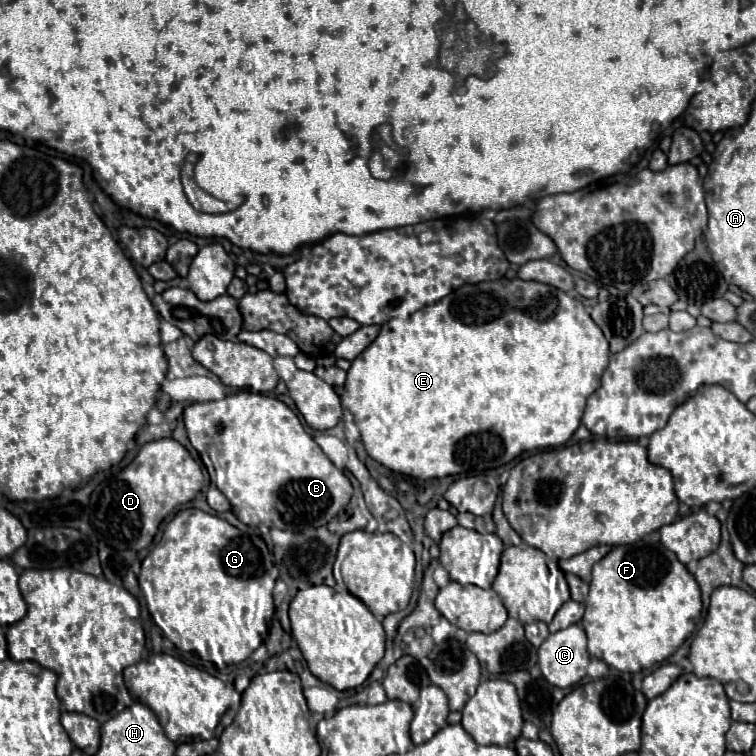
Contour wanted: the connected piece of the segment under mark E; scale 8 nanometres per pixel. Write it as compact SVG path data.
M500 278L492 282L482 282L482 284L466 284L450 292L450 296L444 296L436 304L410 314L408 318L392 318L386 324L382 324L378 338L352 362L348 370L346 390L342 394L342 406L352 412L368 456L384 464L392 472L400 472L422 480L444 478L444 476L462 474L462 472L480 474L490 468L508 464L522 452L566 444L576 432L576 428L580 426L588 396L600 386L600 376L606 370L608 358L610 358L610 350L602 330L594 324L584 304L576 298L570 298L566 292L558 288L550 288L548 284L542 284L542 282L518 280L518 278L512 278L512 280Z

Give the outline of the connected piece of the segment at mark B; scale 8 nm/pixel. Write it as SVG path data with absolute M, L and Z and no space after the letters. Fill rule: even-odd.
M238 392L214 402L194 402L184 408L184 424L192 446L198 450L210 480L230 500L234 516L248 526L268 526L300 532L304 528L326 526L350 502L352 484L338 470L314 438L304 430L298 416L278 398Z

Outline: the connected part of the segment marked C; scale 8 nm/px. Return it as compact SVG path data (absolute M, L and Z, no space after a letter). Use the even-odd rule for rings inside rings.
M572 624L562 632L550 634L538 648L538 664L542 676L558 688L578 684L586 676L590 656L586 650L586 632Z

